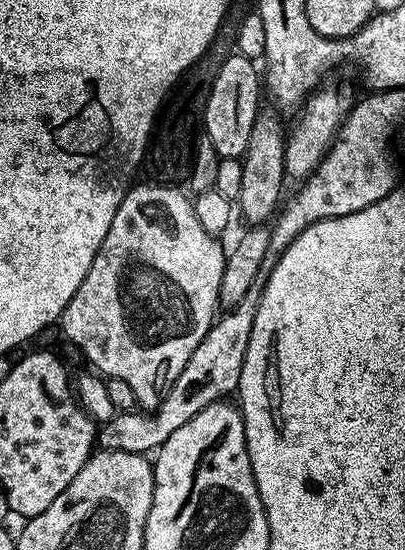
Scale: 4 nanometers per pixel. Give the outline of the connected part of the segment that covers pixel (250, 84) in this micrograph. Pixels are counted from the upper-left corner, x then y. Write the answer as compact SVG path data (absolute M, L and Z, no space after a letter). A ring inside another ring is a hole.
M232 53L230 58L221 64L217 80L211 86L211 95L207 101L207 111L203 114L202 125L207 126L205 136L213 144L220 158L242 159L249 144L249 132L253 132L253 120L261 105L261 74L255 71L256 63L252 59Z

